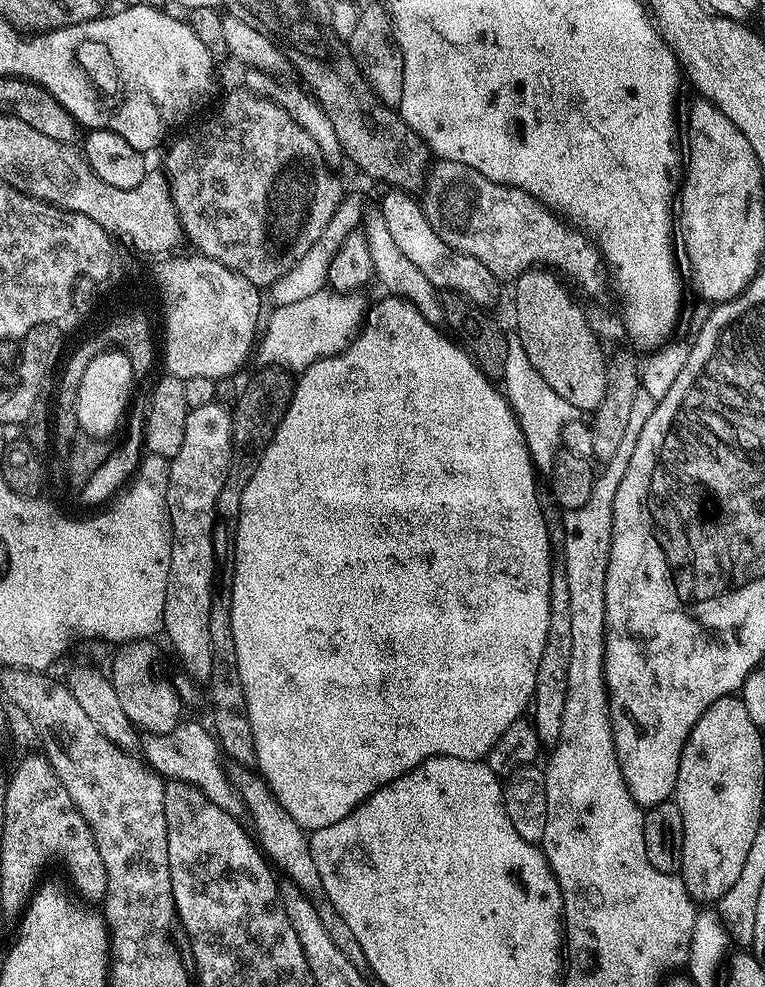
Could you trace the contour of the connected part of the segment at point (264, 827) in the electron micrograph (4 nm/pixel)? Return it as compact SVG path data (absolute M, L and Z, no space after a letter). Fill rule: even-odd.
M237 767L235 771L236 791L240 793L247 813L252 814L252 820L256 826L257 835L255 834L255 837L258 839L261 851L274 864L276 862L280 867L285 868L293 882L305 892L303 895L309 901L315 902L316 913L322 922L322 926L326 926L326 934L330 934L330 938L334 938L338 950L342 950L342 954L346 954L346 958L350 958L350 962L354 962L356 968L363 969L365 967L364 955L354 938L354 934L342 922L332 903L325 898L324 887L318 878L318 868L314 866L314 858L310 854L305 829L300 828L298 822L294 822L294 818L290 818L290 814L286 814L286 810L280 805L278 798L268 789L268 784L261 777L254 774L254 777L252 777L251 773L253 771L249 767Z

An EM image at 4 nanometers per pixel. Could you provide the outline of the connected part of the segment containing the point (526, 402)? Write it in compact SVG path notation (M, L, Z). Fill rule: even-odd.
M514 334L509 335L506 342L506 370L502 377L502 391L508 398L512 413L516 415L522 438L526 438L533 468L537 473L551 474L556 459L562 454L562 432L571 420L577 419L578 409L550 390L538 370L530 366L530 358L526 358L526 350L522 350L522 342Z

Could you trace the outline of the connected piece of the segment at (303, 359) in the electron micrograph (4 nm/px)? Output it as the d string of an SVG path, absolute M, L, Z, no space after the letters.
M323 290L291 303L290 306L275 306L272 313L267 313L266 323L262 328L262 335L258 340L258 347L254 352L254 360L260 364L270 364L276 370L287 370L292 374L299 374L309 368L316 360L338 354L353 336L359 333L362 321L366 315L366 303L360 294L339 294L330 290Z

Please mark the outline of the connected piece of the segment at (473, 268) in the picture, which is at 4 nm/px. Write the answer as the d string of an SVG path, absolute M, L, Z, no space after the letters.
M388 190L380 200L379 219L383 220L386 230L390 230L390 238L394 238L394 243L398 245L398 250L430 278L430 282L438 290L446 292L456 292L460 296L465 296L469 302L477 306L489 306L500 296L501 281L496 279L478 258L470 258L470 254L453 252L446 242L438 236L436 231L430 226L430 222L424 217L424 209L421 201L415 195L403 190Z

